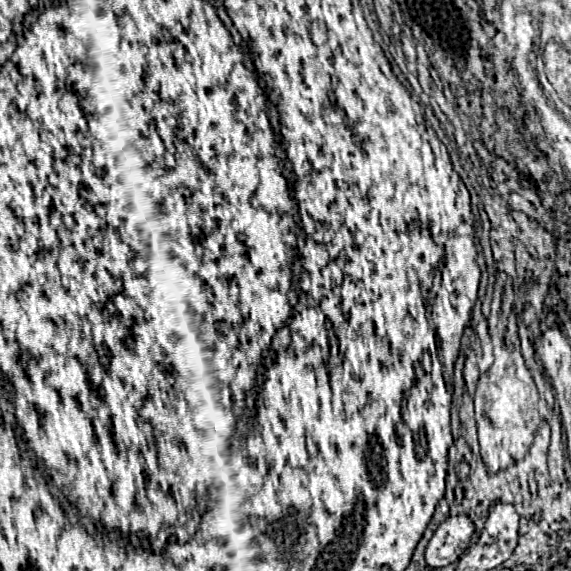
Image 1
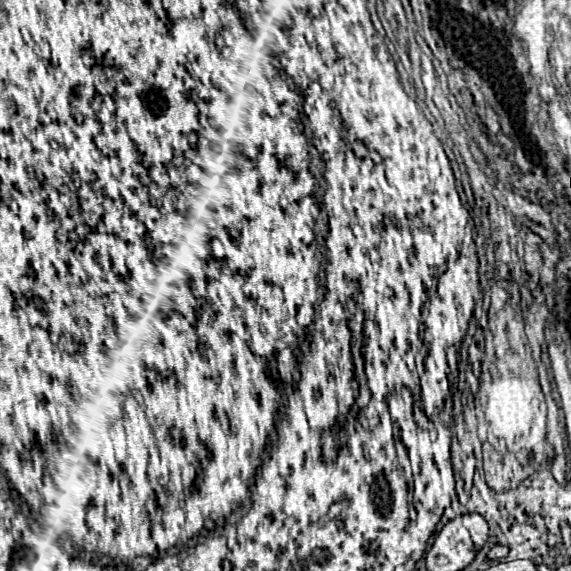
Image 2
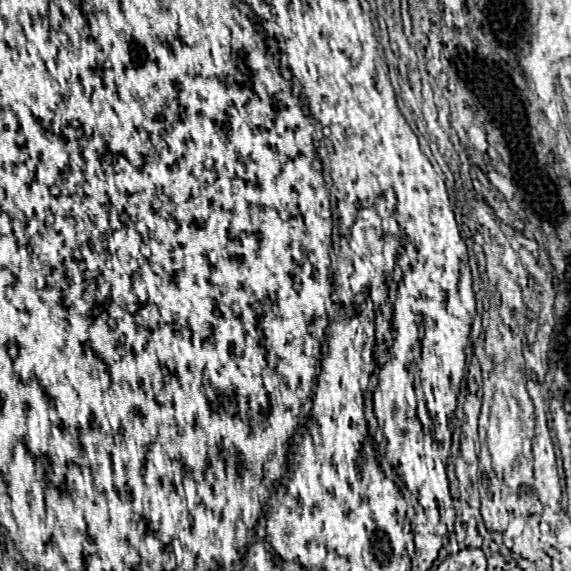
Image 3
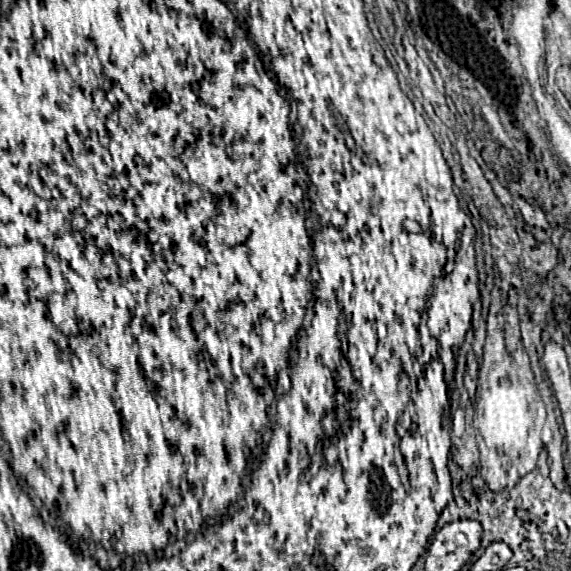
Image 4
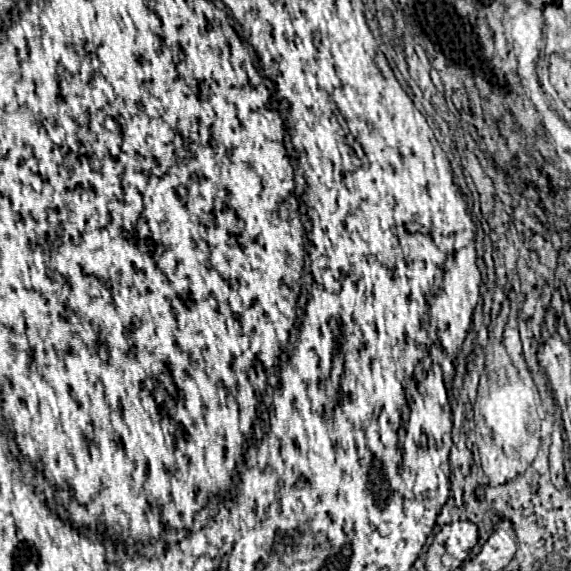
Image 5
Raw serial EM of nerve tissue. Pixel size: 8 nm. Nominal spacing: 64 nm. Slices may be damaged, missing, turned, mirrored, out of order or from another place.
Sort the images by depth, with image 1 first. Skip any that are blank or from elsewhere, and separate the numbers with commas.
1, 5, 4, 2, 3

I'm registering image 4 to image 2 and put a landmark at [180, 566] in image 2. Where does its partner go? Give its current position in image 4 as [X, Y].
[178, 570]

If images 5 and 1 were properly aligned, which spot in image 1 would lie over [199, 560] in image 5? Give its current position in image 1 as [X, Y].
[200, 566]

